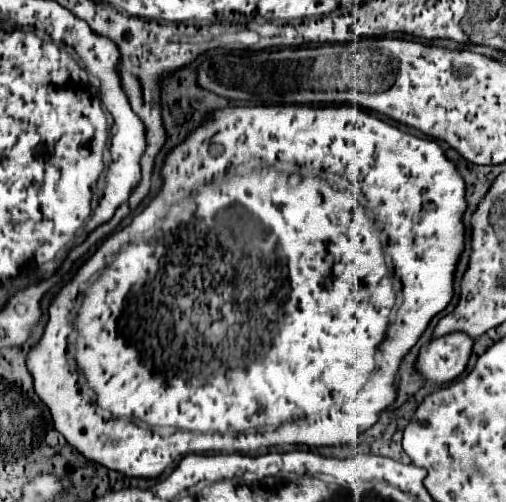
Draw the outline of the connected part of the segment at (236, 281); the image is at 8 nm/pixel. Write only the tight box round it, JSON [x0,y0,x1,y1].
[26,105,468,479]

